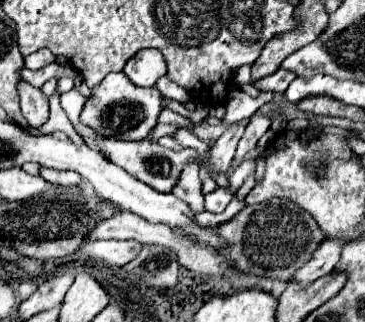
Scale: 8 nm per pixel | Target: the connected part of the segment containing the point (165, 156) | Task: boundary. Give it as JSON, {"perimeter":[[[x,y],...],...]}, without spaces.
{"perimeter":[[[100,136],[100,146],[104,148],[104,152],[108,154],[108,158],[116,166],[120,166],[122,170],[126,170],[128,174],[132,174],[140,182],[146,182],[148,186],[154,186],[154,190],[158,190],[158,192],[172,192],[172,188],[178,182],[180,172],[182,172],[182,168],[186,166],[188,160],[194,158],[200,164],[200,156],[192,148],[182,148],[180,152],[162,150],[162,146],[158,146],[154,142],[148,142],[148,140],[142,140],[142,142],[124,142],[124,140],[110,140],[110,138],[102,138]]]}

